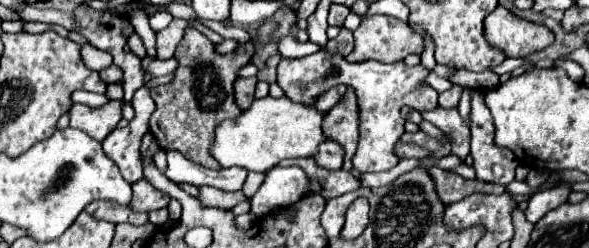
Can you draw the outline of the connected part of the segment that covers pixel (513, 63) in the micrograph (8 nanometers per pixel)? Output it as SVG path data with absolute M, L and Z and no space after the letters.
M506 58L500 66L496 66L496 68L492 68L496 74L508 74L508 72L512 72L512 70L516 70L516 68L520 68L520 66L528 66L530 62L528 60L514 60L514 58Z

